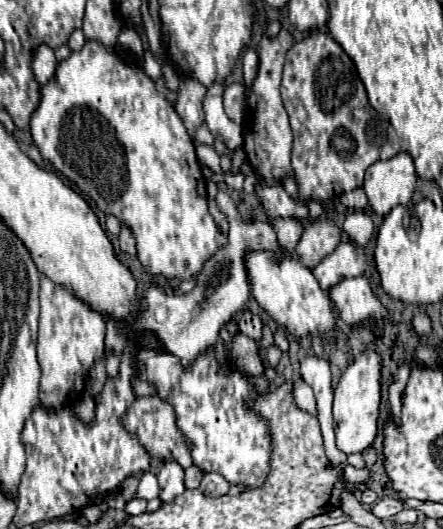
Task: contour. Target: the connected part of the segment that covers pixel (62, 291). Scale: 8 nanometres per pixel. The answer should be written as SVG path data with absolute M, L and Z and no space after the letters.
M41 274L41 318L37 336L37 362L41 366L41 404L69 406L81 396L89 368L93 366L95 358L105 356L105 328L105 314L93 310L71 290L55 284L51 278Z

